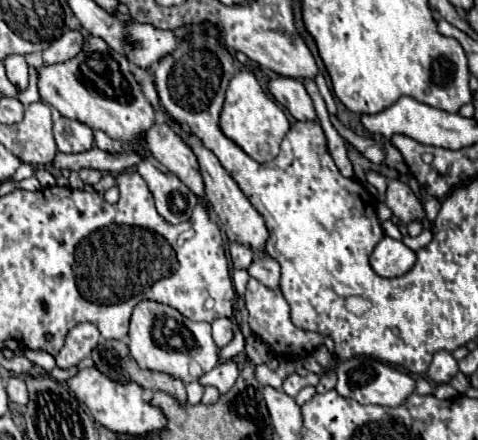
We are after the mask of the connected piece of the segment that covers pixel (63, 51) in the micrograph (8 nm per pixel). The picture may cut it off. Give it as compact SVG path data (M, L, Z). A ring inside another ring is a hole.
M69 31L63 37L59 37L57 41L53 41L53 45L49 45L49 49L43 51L43 65L55 65L67 59L73 59L81 47L83 47L83 35L79 31Z

